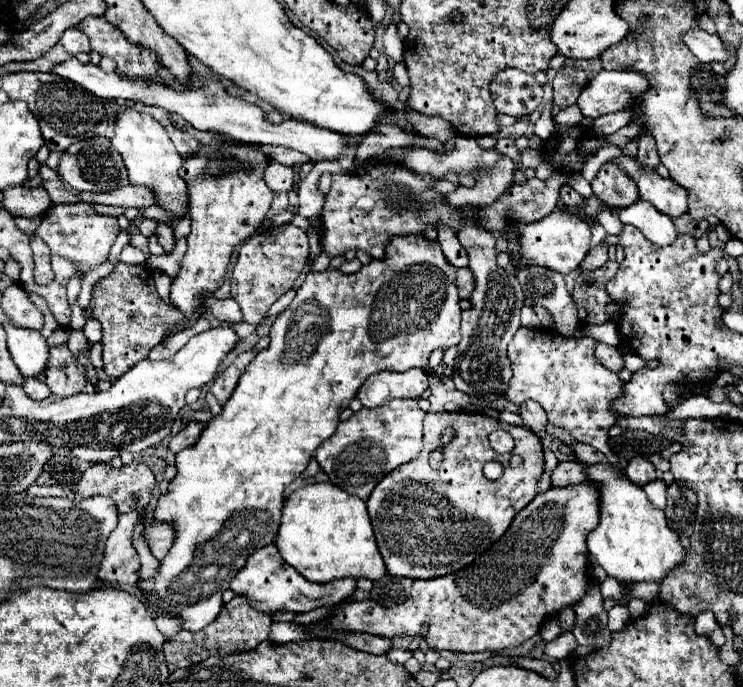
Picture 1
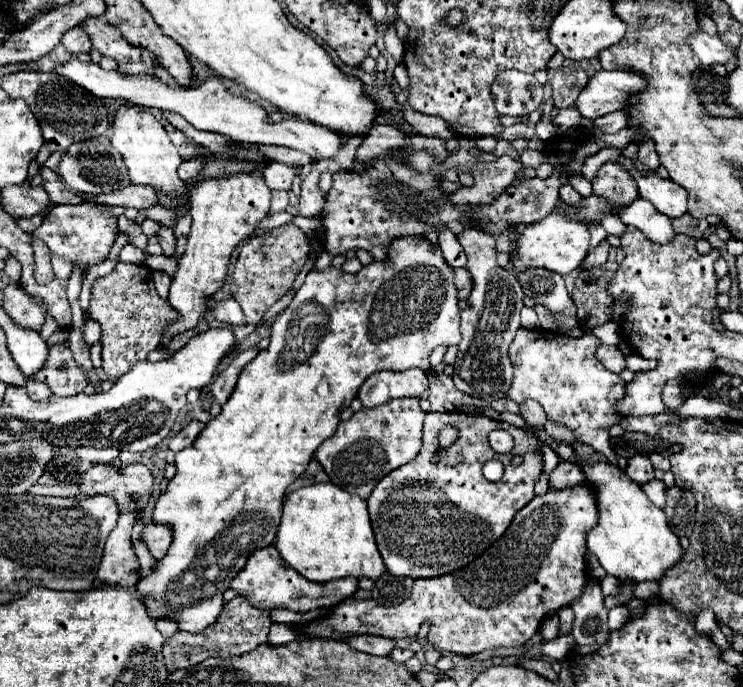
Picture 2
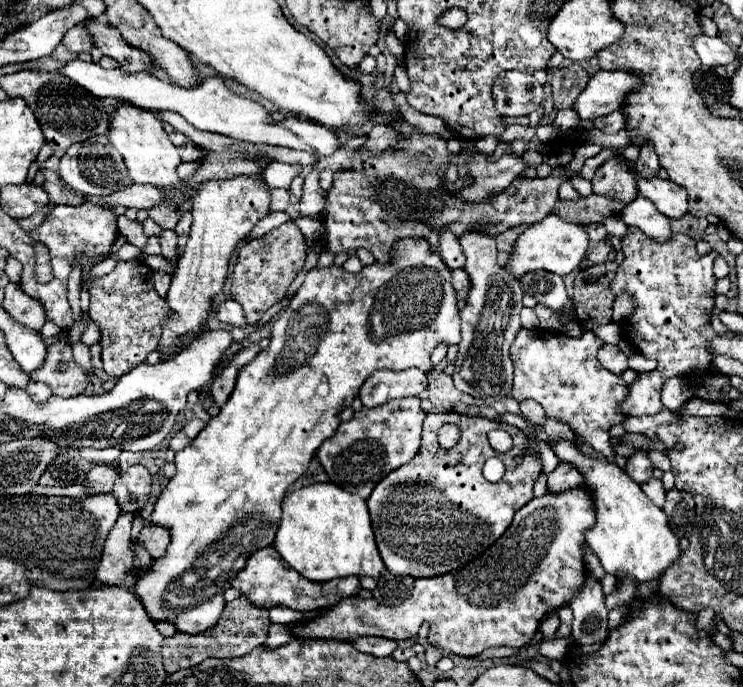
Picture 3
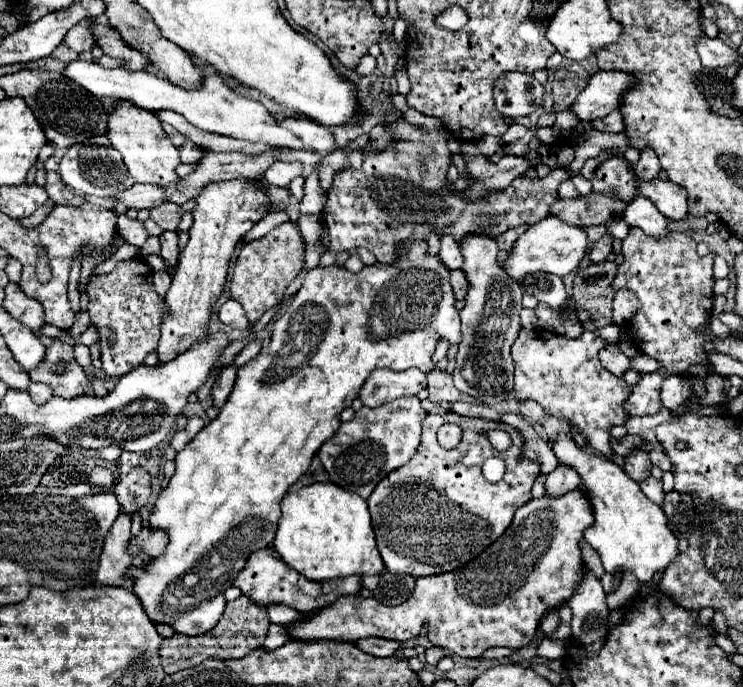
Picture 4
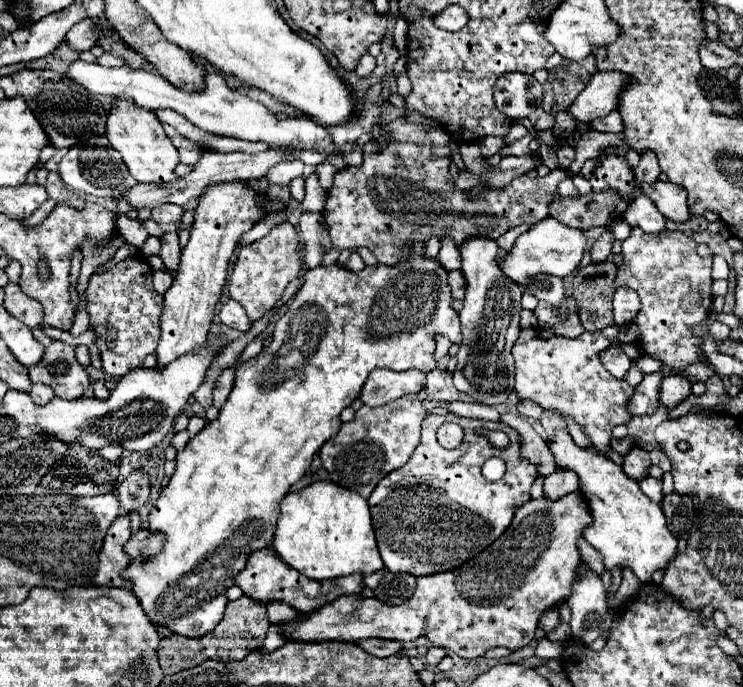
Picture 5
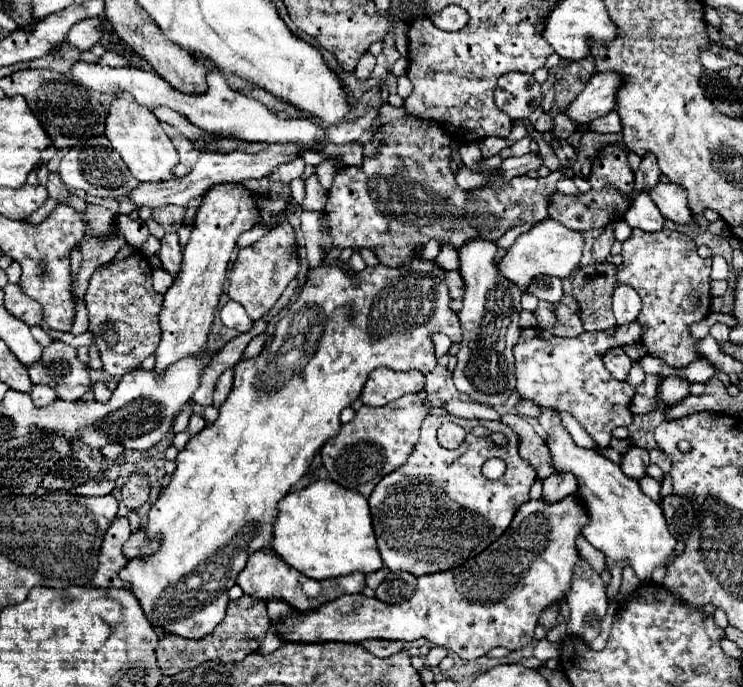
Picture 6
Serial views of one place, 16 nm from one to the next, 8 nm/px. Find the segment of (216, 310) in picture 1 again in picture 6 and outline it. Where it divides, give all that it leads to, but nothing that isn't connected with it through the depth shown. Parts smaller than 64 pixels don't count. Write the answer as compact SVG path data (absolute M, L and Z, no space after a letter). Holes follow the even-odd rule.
M230 300L220 310L220 318L222 318L224 326L238 330L238 332L248 332L254 326L254 320L250 316L246 316L246 310L242 308L242 304L236 304L234 300Z

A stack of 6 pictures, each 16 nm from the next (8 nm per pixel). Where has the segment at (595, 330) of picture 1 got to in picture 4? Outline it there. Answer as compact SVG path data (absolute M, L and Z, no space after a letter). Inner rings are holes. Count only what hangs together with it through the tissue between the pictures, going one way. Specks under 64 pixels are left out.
M614 323L608 326L602 327L597 330L598 334L602 336L605 340L607 340L610 344L617 344L618 338L620 334L621 327ZM619 328L619 332L618 332Z

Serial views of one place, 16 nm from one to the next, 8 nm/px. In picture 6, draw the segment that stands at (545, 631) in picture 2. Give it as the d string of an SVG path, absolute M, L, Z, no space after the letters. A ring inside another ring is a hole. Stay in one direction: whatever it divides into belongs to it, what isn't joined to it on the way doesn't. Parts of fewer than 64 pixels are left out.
M550 604L548 608L544 608L542 612L540 612L540 624L542 626L546 626L548 630L550 628L554 628L556 626L556 616L558 616L558 604Z

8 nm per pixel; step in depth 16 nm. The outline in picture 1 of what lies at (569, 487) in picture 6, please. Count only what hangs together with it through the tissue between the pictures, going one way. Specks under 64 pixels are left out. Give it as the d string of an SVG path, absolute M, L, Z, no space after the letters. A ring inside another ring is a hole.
M560 462L556 466L556 470L550 474L550 482L552 488L564 488L564 486L572 486L572 484L580 484L586 480L584 476L584 466L576 464L576 462Z

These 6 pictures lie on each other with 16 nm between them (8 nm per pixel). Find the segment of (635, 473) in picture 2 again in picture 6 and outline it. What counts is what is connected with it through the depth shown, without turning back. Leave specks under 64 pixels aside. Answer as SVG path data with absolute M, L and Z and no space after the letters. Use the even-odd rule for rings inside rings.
M630 446L628 452L622 456L620 468L626 476L630 478L642 478L646 474L646 466L648 466L650 458L648 458L648 450L640 448L640 446Z

